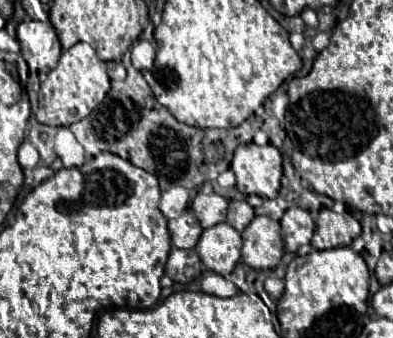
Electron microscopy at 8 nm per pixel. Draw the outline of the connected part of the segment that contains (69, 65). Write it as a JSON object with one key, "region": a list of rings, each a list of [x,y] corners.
{"region":[[[77,43],[71,49],[61,53],[57,67],[41,83],[39,91],[39,111],[37,121],[43,125],[69,127],[75,121],[85,119],[97,105],[103,102],[110,89],[110,79],[105,63],[95,55],[95,49],[89,43]]]}

